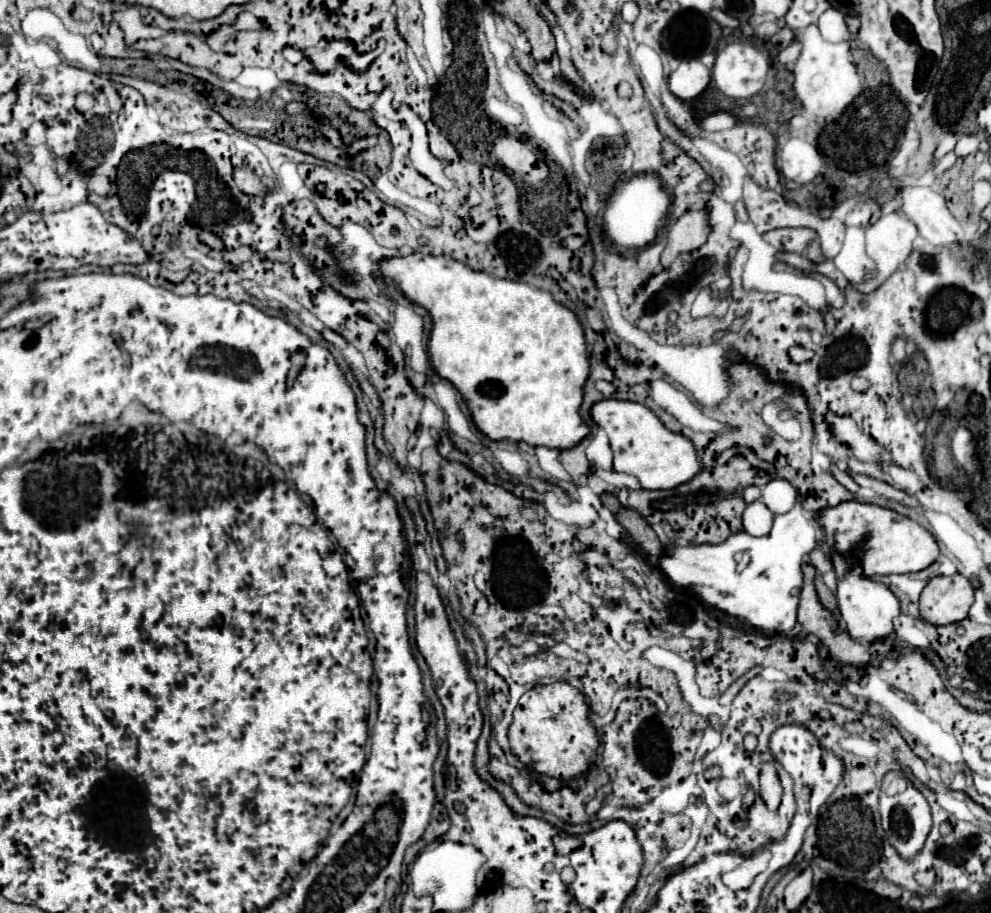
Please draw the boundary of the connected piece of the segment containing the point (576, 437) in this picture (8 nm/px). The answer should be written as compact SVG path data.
M411 253L407 257L379 259L377 273L395 283L411 303L429 311L433 321L427 345L431 367L463 395L477 429L493 441L525 441L533 447L543 445L553 449L577 445L589 433L589 427L579 415L583 383L589 375L589 351L575 313L555 303L549 291L493 275L473 275L479 271L452 258L434 256L434 261L422 261L421 255L423 253Z

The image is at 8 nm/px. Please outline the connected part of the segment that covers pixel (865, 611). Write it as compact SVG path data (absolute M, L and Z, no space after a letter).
M859 565L849 569L847 575L837 581L837 603L841 619L845 621L845 631L851 639L883 643L893 633L893 619L899 615L899 601L883 583L863 577Z

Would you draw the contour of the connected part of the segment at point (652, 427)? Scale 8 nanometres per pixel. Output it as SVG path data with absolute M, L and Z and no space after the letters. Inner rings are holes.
M603 399L591 407L591 419L601 427L613 449L613 469L635 477L643 489L675 489L701 471L693 443L669 431L645 405L621 399Z

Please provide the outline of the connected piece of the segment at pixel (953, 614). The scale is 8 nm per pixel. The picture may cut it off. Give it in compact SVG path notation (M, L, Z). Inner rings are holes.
M963 575L933 577L919 597L919 615L931 625L963 621L973 605L973 591L971 581Z

